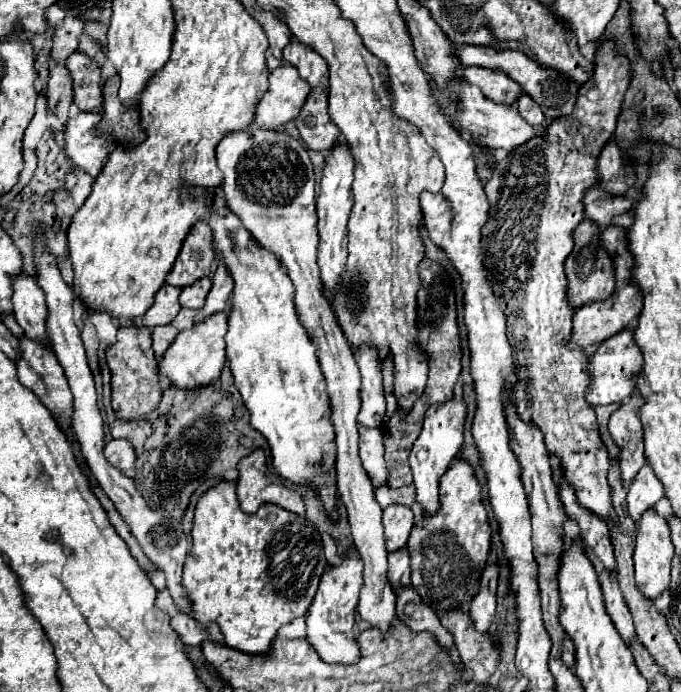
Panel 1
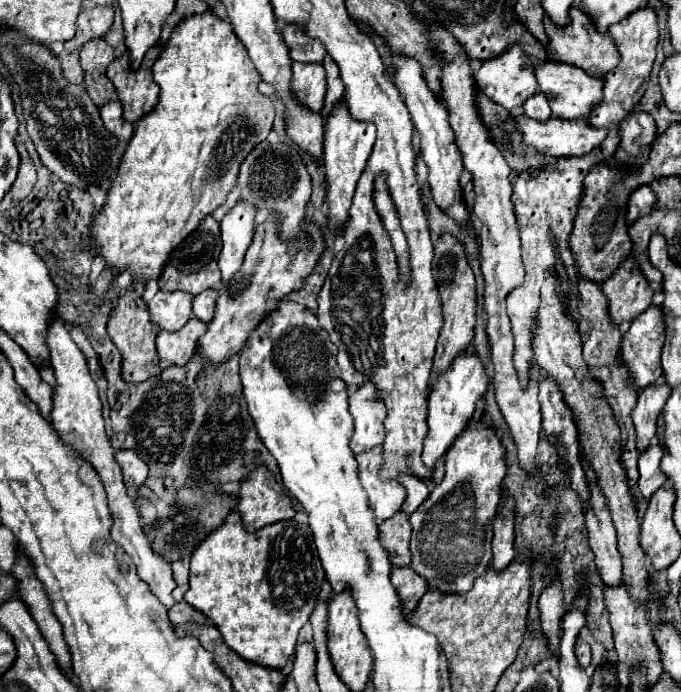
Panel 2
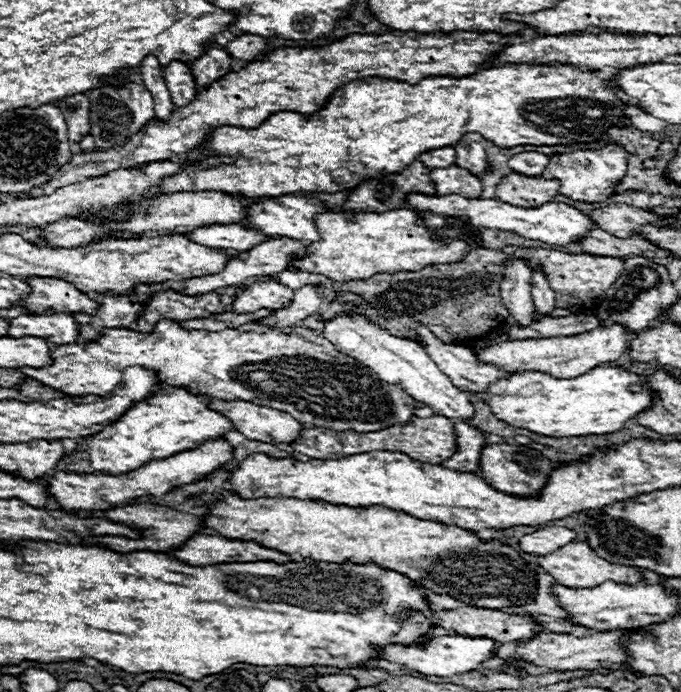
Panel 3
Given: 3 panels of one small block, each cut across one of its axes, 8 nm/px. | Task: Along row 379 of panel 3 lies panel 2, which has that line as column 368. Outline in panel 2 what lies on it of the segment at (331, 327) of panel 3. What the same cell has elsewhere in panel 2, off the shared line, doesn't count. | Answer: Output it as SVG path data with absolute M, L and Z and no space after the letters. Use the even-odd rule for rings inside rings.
M366 382L358 386L348 402L354 418L354 434L350 438L350 448L354 454L366 452L376 444L384 442L384 418L386 404L382 404L382 392L374 384Z

